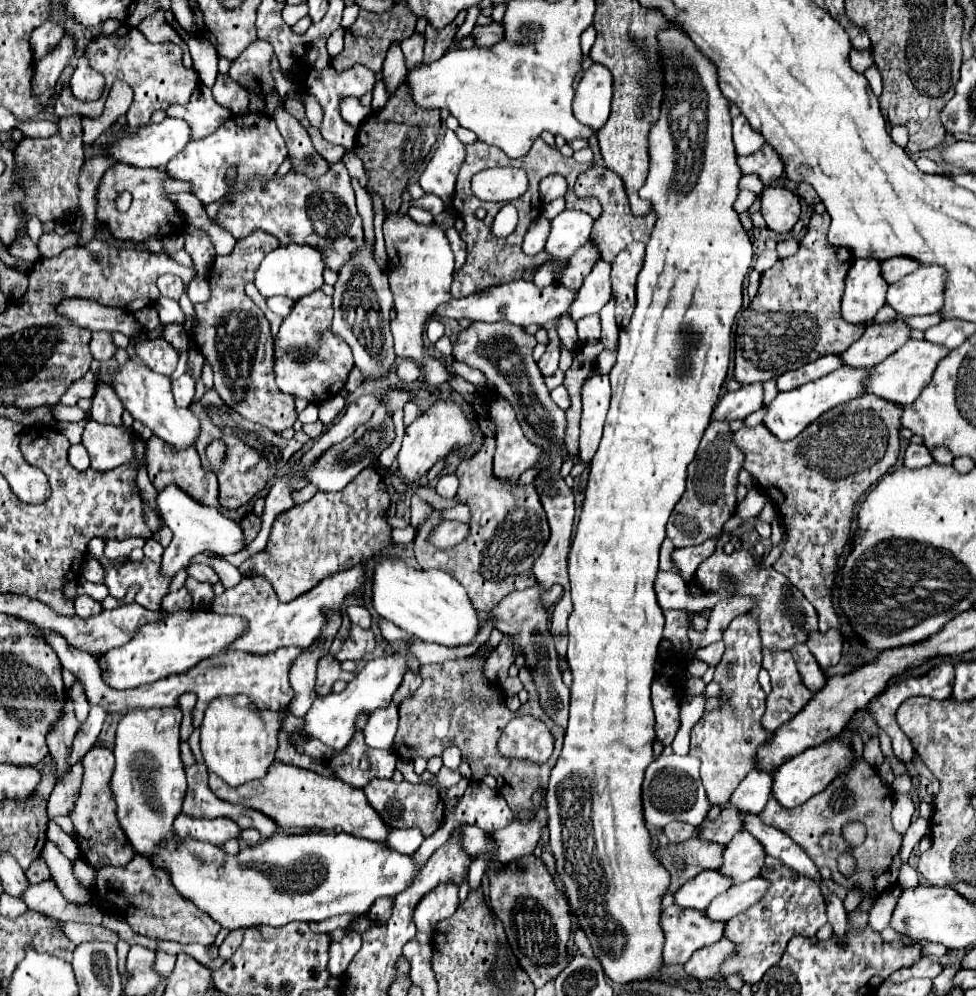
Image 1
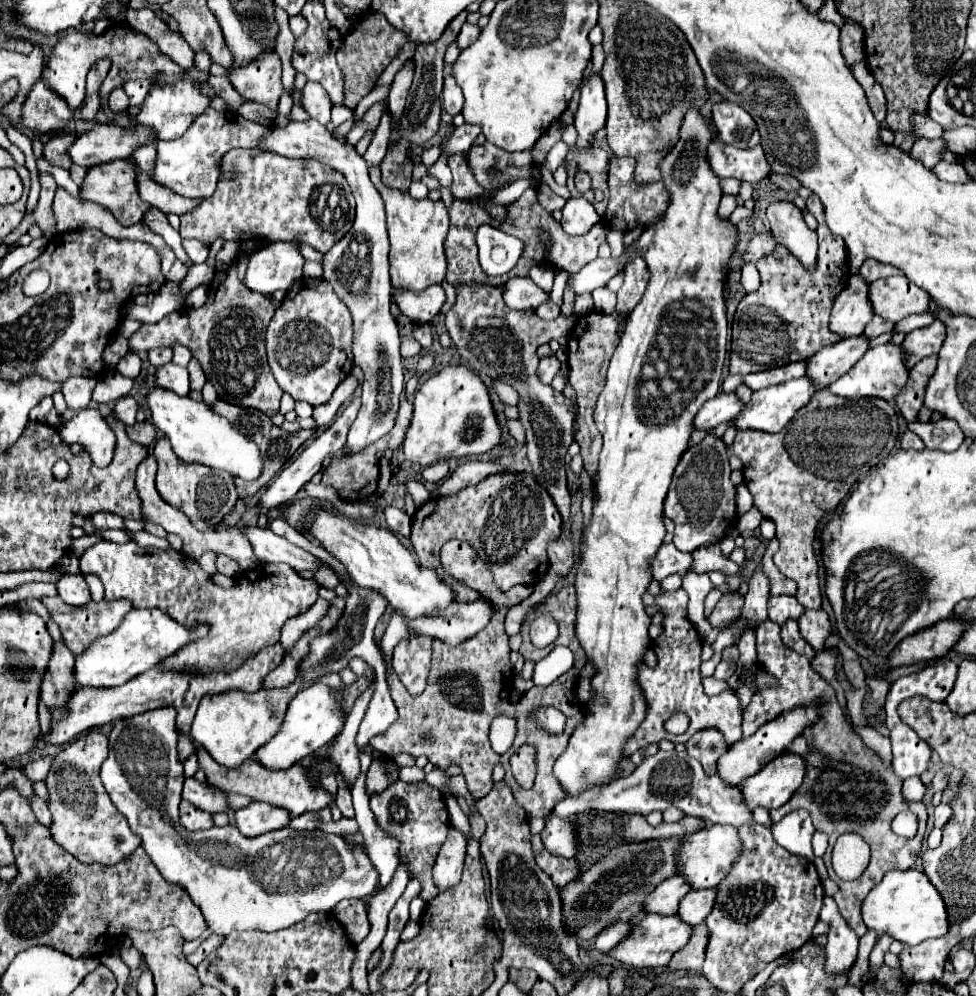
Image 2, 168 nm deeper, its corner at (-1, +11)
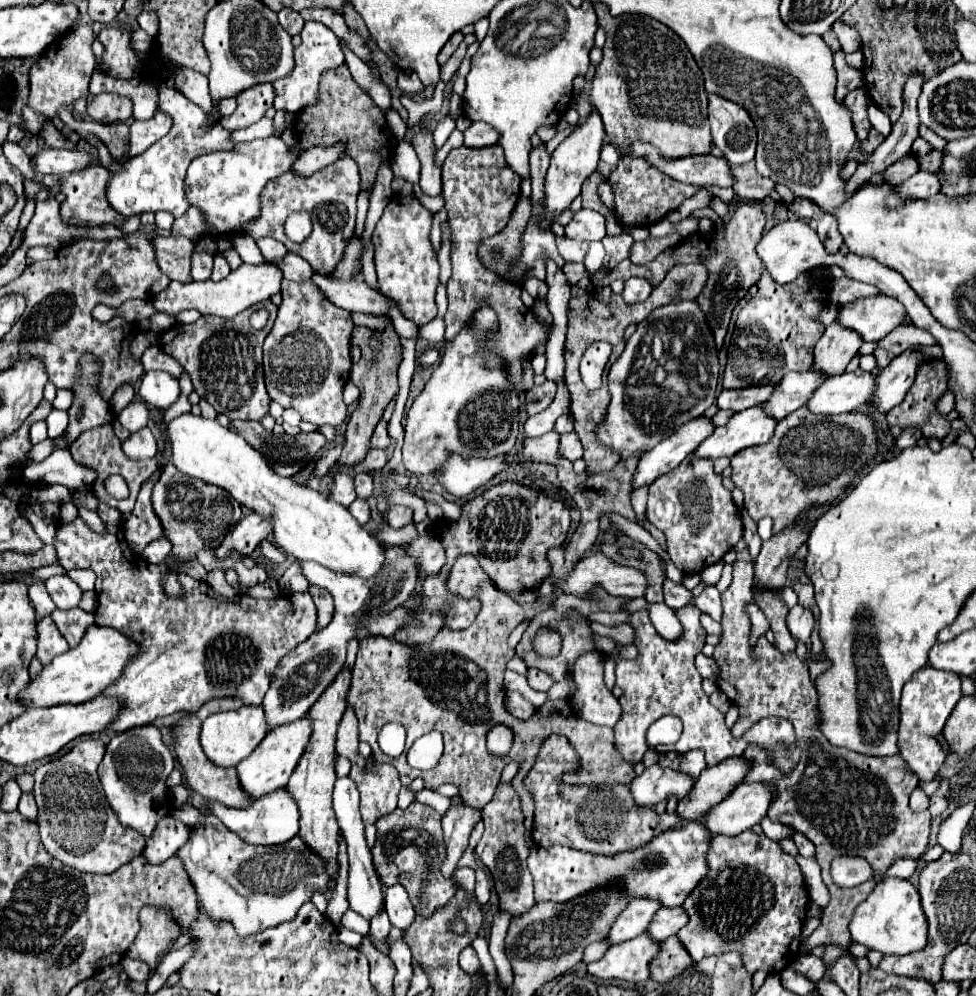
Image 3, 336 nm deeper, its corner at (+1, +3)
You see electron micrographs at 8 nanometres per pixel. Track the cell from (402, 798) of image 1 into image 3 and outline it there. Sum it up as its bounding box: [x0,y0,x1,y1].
[372,802,458,918]

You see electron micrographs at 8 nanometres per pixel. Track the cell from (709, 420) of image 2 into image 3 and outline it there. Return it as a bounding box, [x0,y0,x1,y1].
[632,418,714,490]

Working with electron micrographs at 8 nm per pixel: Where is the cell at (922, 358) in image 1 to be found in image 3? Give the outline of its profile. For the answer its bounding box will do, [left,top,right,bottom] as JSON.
[806,368,874,416]

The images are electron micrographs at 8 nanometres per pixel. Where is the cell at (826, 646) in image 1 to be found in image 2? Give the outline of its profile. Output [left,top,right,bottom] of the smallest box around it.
[798,610,832,652]

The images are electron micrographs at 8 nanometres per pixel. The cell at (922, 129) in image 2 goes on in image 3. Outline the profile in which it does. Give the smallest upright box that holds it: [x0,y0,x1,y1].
[844,72,924,198]

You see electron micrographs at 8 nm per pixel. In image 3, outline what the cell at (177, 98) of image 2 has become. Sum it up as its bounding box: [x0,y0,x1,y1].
[124,112,170,160]

